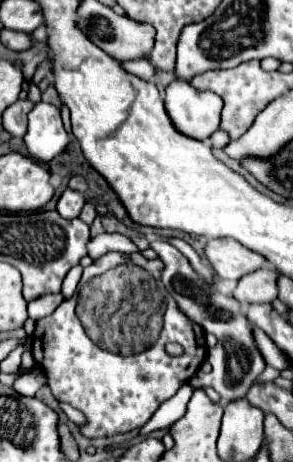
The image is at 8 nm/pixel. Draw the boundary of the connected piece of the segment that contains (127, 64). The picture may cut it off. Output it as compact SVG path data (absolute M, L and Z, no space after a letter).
M131 59L131 61L123 61L121 67L127 71L127 73L133 73L141 79L151 79L155 75L155 67L151 65L151 61L147 59Z

